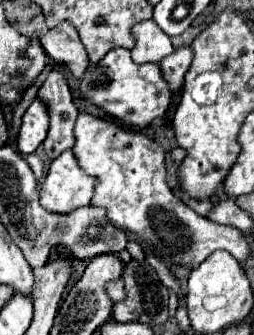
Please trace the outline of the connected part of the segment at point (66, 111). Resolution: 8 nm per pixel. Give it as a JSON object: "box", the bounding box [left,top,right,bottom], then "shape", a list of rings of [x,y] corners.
{"box":[37,68,77,160],"shape":[[[55,68],[49,70],[37,96],[45,100],[45,104],[49,106],[51,126],[49,126],[49,134],[43,144],[45,144],[47,156],[53,160],[59,156],[59,152],[73,148],[75,144],[73,126],[77,120],[77,108],[71,100],[71,92],[69,92],[63,72]]]}

